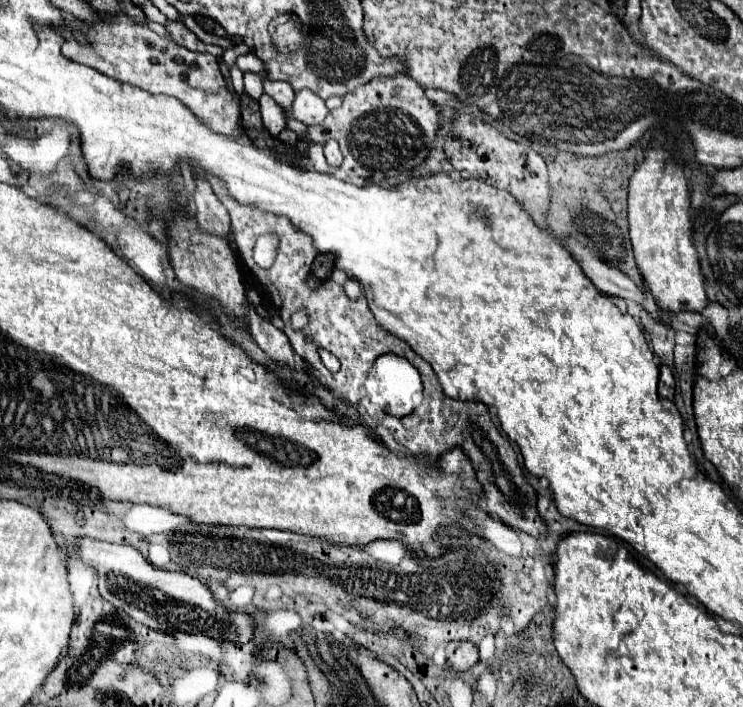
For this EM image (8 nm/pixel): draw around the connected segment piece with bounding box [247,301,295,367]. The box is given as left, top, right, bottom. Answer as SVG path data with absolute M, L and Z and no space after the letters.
M247 301L247 323L251 329L251 335L259 343L259 347L275 361L285 363L289 367L295 367L295 351L287 339L287 335L273 327L267 319L263 319L251 301Z

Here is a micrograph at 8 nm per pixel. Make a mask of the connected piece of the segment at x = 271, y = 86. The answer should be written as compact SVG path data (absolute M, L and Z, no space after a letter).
M263 79L263 89L265 93L269 93L269 97L273 97L285 111L291 107L293 103L293 87L285 81L271 81L271 79Z

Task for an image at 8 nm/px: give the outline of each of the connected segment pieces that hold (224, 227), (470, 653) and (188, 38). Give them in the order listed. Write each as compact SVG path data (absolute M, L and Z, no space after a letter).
M195 175L195 209L197 209L197 221L203 231L227 237L229 235L229 213L213 193L211 185L207 179Z
M451 641L447 645L447 663L455 671L467 671L479 661L479 649L473 641Z
M167 19L167 25L165 25L167 33L171 35L171 39L177 43L177 45L183 45L187 49L193 49L193 51L203 51L203 53L211 53L215 57L221 57L223 55L223 49L219 45L207 45L203 41L197 39L195 33L191 33L183 23L179 21L169 21Z

